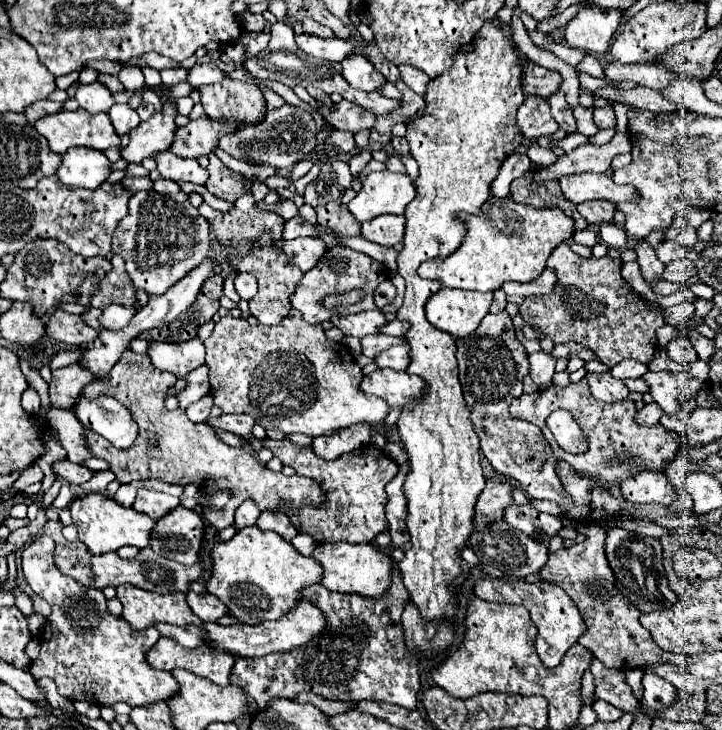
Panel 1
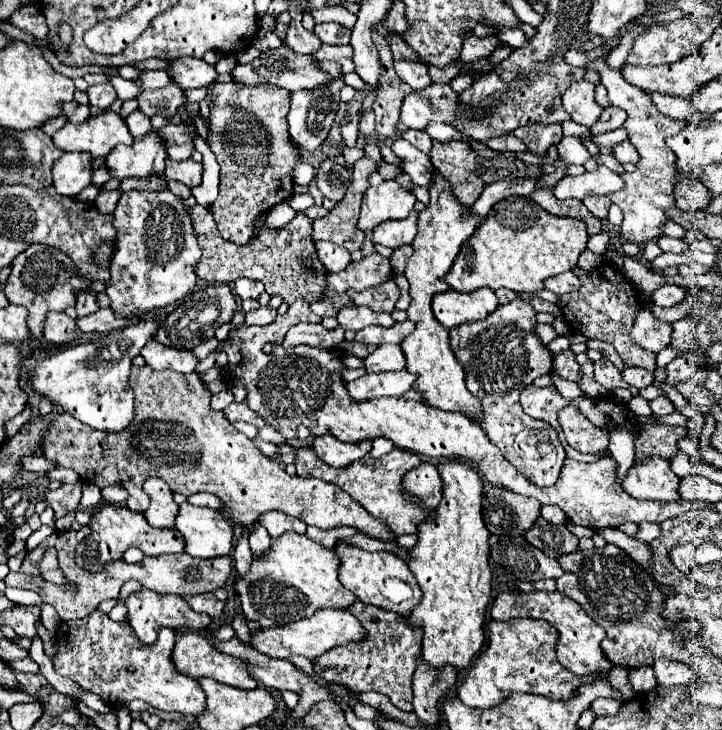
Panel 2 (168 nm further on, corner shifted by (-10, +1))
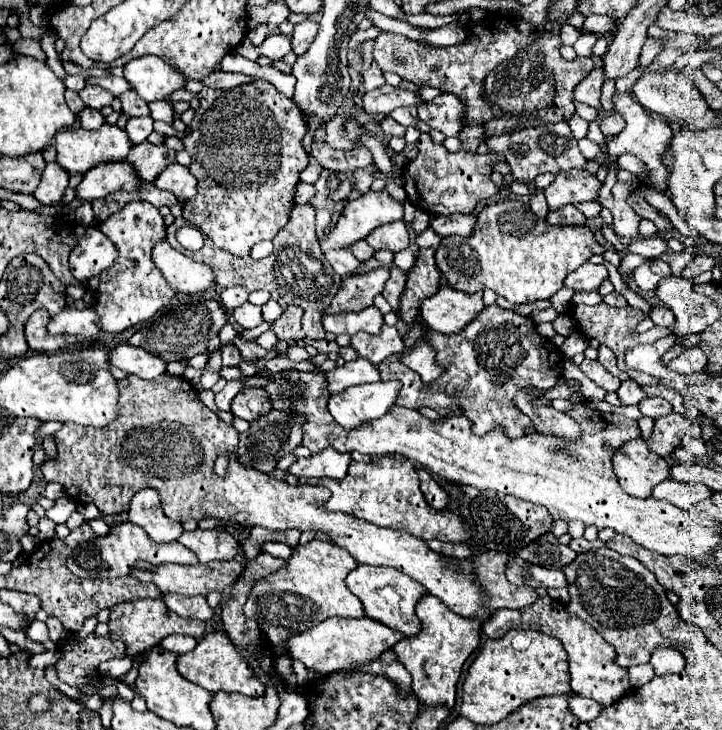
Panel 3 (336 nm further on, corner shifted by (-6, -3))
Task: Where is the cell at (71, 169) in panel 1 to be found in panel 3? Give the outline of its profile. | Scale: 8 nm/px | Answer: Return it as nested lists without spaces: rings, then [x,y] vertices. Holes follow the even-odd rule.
[[[49,162],[43,170],[41,184],[33,192],[33,196],[37,200],[41,200],[43,204],[59,202],[63,198],[63,192],[67,186],[69,186],[69,172],[65,168],[61,168],[57,162]]]

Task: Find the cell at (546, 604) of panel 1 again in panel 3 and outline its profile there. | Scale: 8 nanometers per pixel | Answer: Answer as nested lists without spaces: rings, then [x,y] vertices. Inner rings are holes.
[[[549,596],[537,598],[531,606],[523,610],[495,610],[493,616],[483,624],[483,634],[487,638],[501,638],[513,628],[527,628],[527,630],[539,630],[543,634],[555,636],[563,642],[565,652],[567,652],[567,662],[569,662],[569,672],[571,672],[571,688],[579,696],[593,698],[605,706],[615,704],[631,686],[627,680],[627,670],[615,664],[615,648],[587,622],[579,620],[577,616],[567,614],[561,606],[555,606],[555,600]]]

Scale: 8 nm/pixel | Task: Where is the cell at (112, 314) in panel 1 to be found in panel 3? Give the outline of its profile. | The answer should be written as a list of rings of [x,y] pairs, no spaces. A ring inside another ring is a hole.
[[[65,308],[63,312],[55,314],[49,324],[51,334],[79,334],[85,338],[95,338],[103,330],[99,328],[99,316],[93,308],[73,310]]]

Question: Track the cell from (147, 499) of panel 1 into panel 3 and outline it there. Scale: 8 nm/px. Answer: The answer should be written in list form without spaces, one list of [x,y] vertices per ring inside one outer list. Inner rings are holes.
[[[141,488],[133,496],[129,520],[141,526],[155,542],[173,542],[183,534],[183,526],[163,514],[161,498],[155,488]]]

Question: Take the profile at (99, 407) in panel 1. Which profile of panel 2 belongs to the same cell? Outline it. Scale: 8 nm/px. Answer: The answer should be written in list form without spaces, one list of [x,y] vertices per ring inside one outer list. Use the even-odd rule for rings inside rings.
[[[145,320],[105,334],[101,340],[51,354],[29,372],[29,386],[35,394],[47,398],[53,406],[57,404],[63,412],[87,426],[105,432],[121,432],[133,420],[133,390],[129,386],[131,360],[139,354],[143,344],[155,336],[159,324],[159,320]]]

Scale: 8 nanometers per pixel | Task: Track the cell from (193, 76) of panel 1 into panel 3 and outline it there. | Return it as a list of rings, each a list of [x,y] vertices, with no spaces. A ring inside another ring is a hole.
[[[143,56],[127,62],[123,76],[147,102],[163,100],[187,84],[187,76],[159,56]]]

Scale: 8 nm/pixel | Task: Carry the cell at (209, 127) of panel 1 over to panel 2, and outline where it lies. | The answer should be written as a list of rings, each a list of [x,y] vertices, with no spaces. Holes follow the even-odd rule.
[[[165,124],[163,128],[157,130],[159,136],[163,136],[163,144],[167,148],[167,158],[169,160],[187,160],[193,152],[193,138],[189,126],[183,124]]]

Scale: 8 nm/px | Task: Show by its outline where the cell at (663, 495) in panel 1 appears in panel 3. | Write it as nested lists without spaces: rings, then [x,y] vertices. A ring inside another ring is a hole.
[[[641,438],[623,444],[621,452],[613,456],[613,470],[619,486],[635,498],[649,498],[655,484],[671,480],[667,460],[653,454]]]

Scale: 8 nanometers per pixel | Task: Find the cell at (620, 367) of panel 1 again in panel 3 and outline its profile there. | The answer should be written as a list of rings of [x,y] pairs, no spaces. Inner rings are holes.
[[[625,380],[625,382],[621,384],[621,388],[617,390],[617,394],[619,394],[619,398],[621,398],[621,402],[623,402],[625,406],[629,406],[629,404],[639,404],[639,402],[645,398],[643,388],[641,388],[635,380]]]

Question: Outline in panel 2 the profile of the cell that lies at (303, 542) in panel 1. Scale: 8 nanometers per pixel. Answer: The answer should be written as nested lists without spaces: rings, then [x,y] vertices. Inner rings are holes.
[[[315,526],[307,528],[307,536],[319,544],[323,544],[325,548],[333,548],[337,544],[339,538],[347,538],[347,536],[355,536],[357,532],[353,528],[335,528],[335,530],[319,530]]]

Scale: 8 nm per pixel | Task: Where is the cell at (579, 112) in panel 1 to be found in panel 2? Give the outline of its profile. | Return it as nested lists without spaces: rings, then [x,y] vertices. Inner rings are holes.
[[[583,78],[563,94],[563,106],[571,114],[573,122],[583,126],[593,126],[599,120],[603,108],[595,102],[593,90],[595,84]]]

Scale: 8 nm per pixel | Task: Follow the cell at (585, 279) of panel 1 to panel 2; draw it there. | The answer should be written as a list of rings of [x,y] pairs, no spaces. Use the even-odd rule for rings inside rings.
[[[579,266],[573,268],[575,274],[581,278],[581,288],[577,292],[563,294],[559,306],[573,330],[581,330],[581,334],[597,340],[611,342],[619,352],[621,360],[627,366],[645,368],[649,372],[655,370],[655,354],[647,354],[645,350],[637,348],[631,338],[629,330],[637,316],[637,290],[613,268],[595,268],[595,270],[581,270]]]

